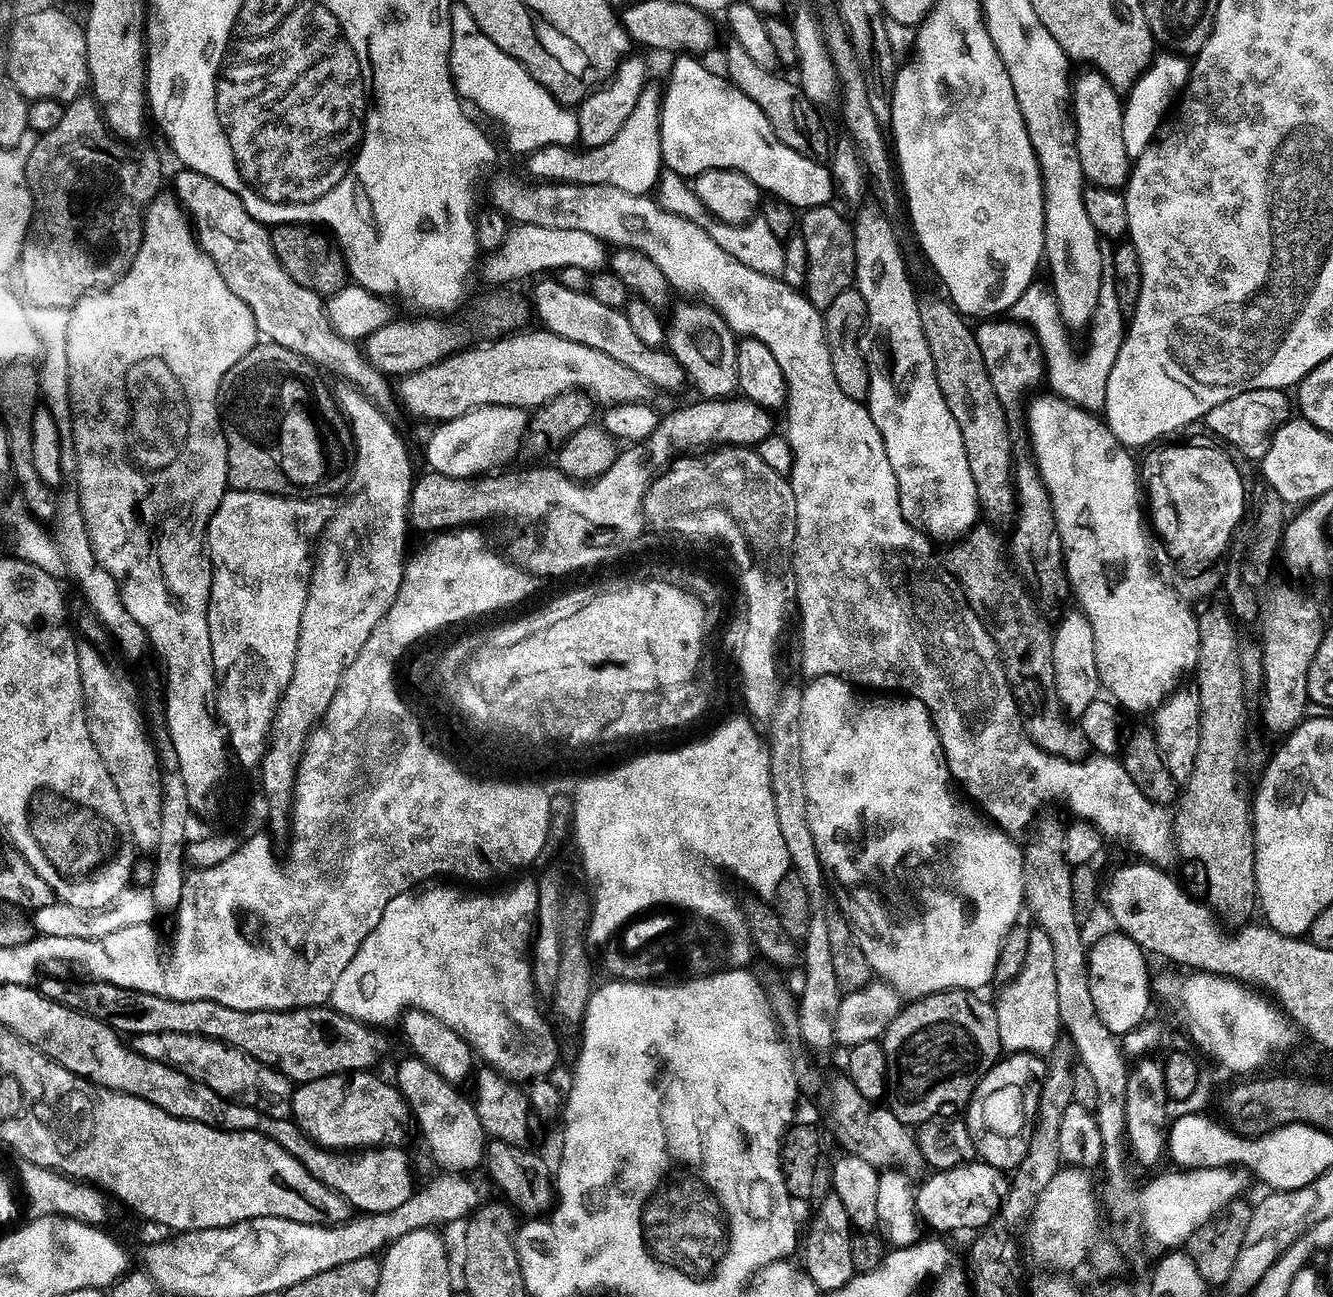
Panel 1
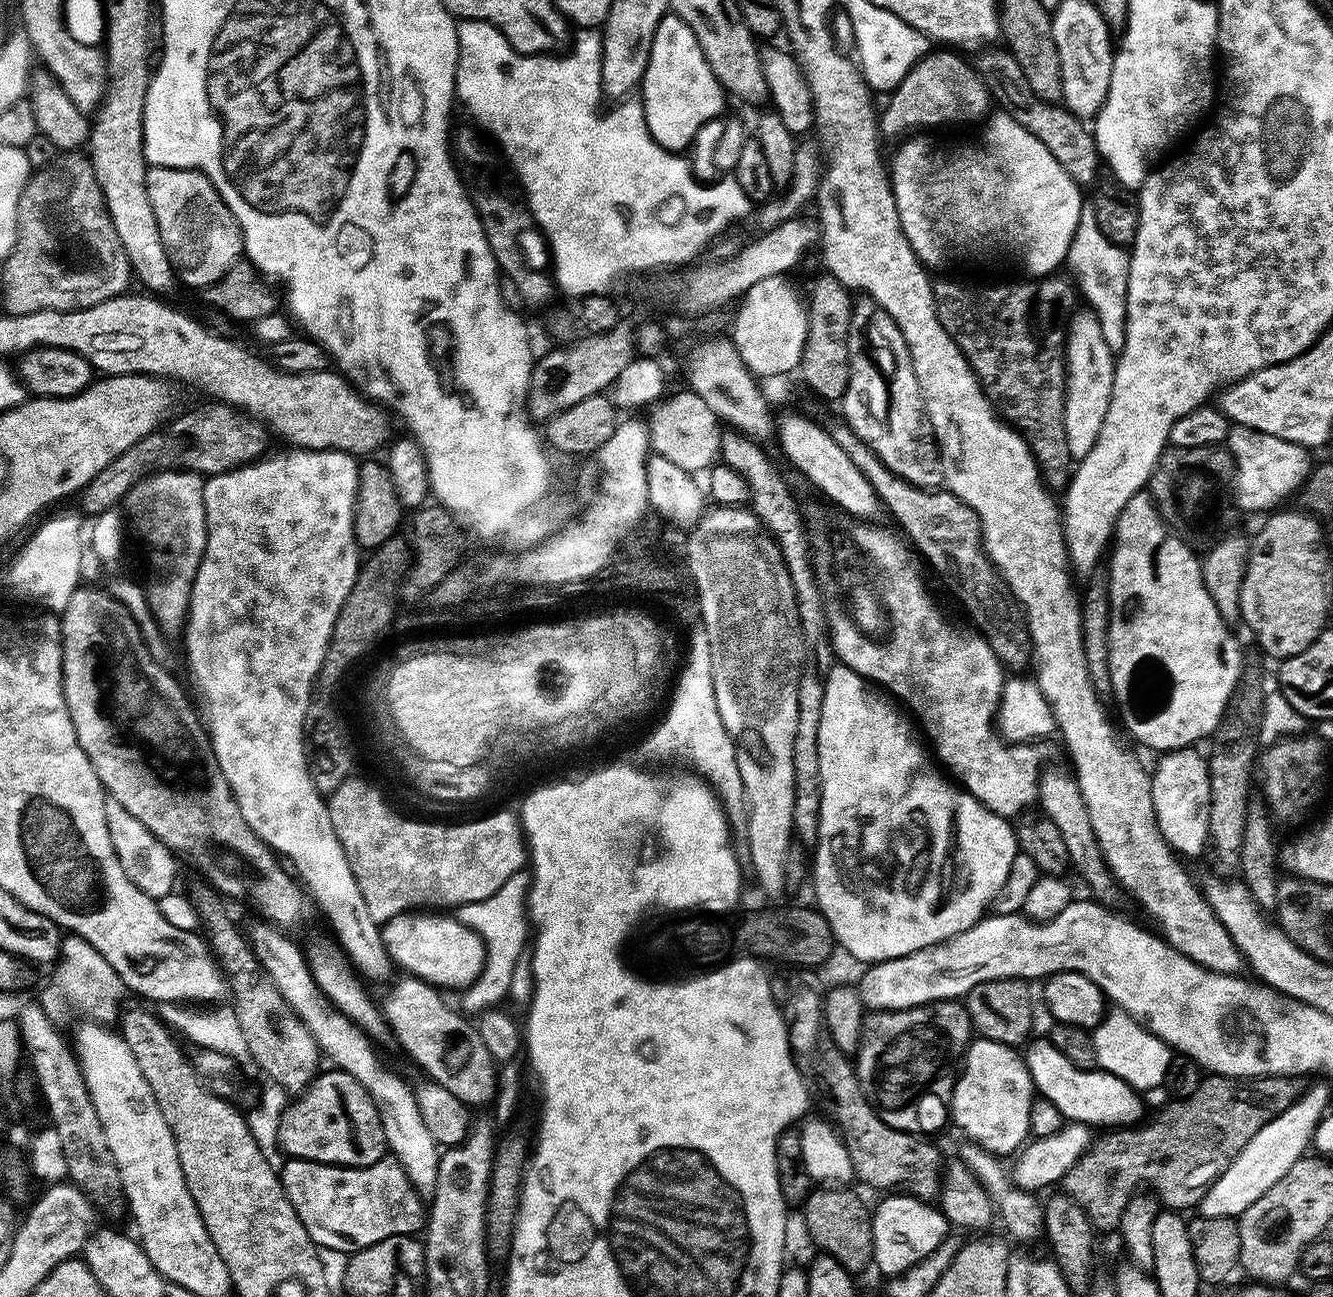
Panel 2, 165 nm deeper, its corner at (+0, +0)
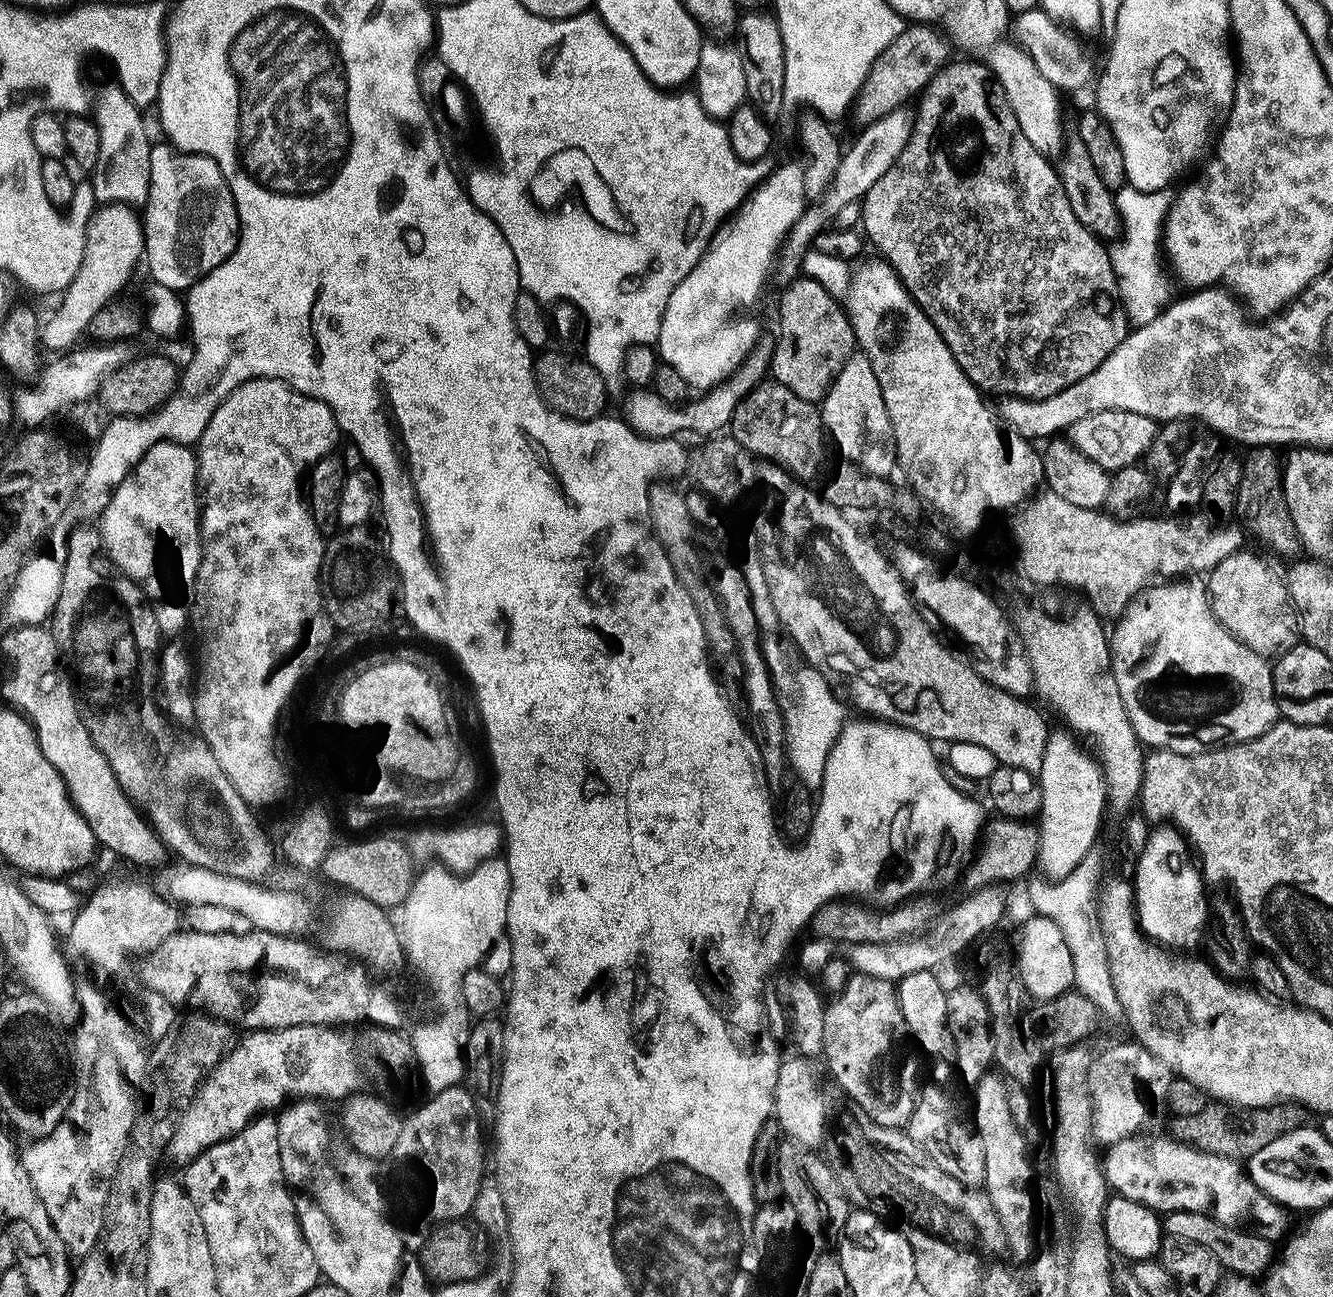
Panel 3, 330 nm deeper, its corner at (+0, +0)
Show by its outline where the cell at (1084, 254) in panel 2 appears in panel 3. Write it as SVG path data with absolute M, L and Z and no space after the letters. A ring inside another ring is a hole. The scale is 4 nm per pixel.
M1125 186L1115 193L1122 235L1115 245L1117 248L1113 247L1110 252L1112 269L1128 321L1135 329L1154 322L1173 299L1170 282L1164 274L1166 264L1162 259L1164 221L1168 219L1168 209L1172 207L1173 201L1173 197L1168 195L1167 191L1140 192L1131 186Z

